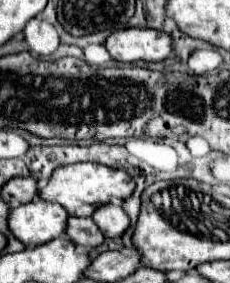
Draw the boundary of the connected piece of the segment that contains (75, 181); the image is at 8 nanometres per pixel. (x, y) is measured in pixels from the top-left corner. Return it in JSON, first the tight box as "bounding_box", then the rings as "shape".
{"bounding_box":[40,161,134,217],"shape":[[[88,161],[88,163],[72,163],[72,165],[58,167],[48,179],[48,185],[40,189],[40,199],[60,203],[68,211],[68,215],[90,217],[96,211],[96,207],[108,203],[110,197],[126,199],[130,197],[132,191],[134,191],[134,181],[128,173]]]}

